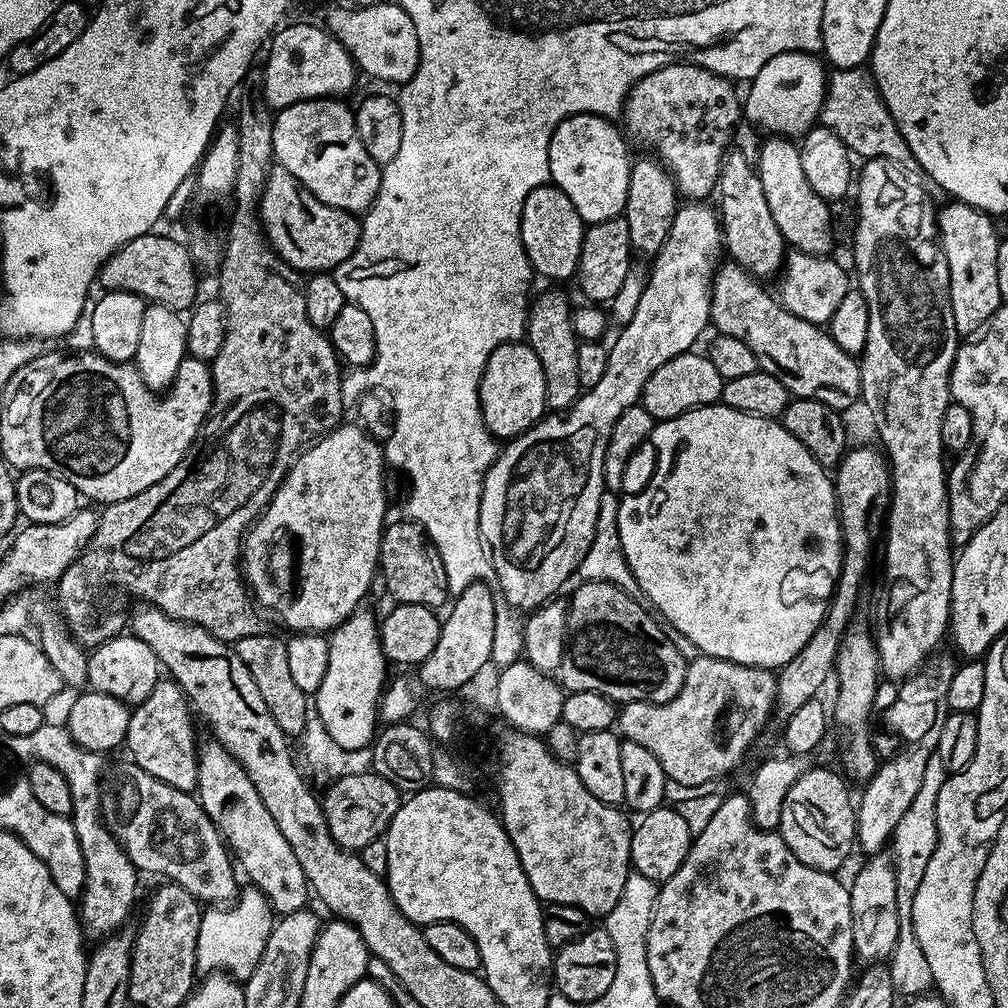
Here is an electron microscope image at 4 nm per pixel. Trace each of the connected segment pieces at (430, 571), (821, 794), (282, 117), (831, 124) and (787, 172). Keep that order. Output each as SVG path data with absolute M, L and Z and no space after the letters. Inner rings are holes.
M401 518L397 524L389 523L385 527L380 536L378 572L382 580L384 576L384 584L388 587L388 592L393 596L393 601L396 604L417 604L433 610L440 610L440 607L443 609L449 603L450 593L446 582L446 566L442 566L442 558L436 547L433 546L432 539L424 533L424 527L421 524L416 524L413 520Z
M828 768L804 771L786 794L778 825L780 835L802 863L831 873L843 866L848 851L854 848L857 839L857 809L854 800L848 797L845 777L836 772Z
M321 98L318 100L303 100L289 108L281 108L274 116L274 160L279 167L286 169L290 174L294 174L294 178L298 178L298 182L302 186L306 186L306 190L310 190L310 194L314 194L314 198L318 198L318 202L326 202L326 206L337 208L338 210L346 210L353 214L363 214L371 208L374 198L380 189L381 165L374 162L374 158L370 158L370 154L366 154L366 146L362 146L362 142L356 133L356 114L351 107L344 105L345 101L340 98Z
M833 71L826 84L824 105L820 107L818 120L823 127L829 128L834 134L838 134L838 138L842 138L849 153L857 157L860 155L864 160L889 160L895 168L908 173L914 186L922 186L929 194L937 191L934 178L930 178L930 174L922 170L918 158L914 158L910 146L906 146L902 130L898 130L894 118L884 104L884 99L880 96L880 91L876 88L875 80L867 71Z
M769 135L765 140L768 141L761 146L760 157L755 157L754 163L762 178L762 190L766 190L770 214L774 214L778 230L782 230L785 245L815 256L831 253L832 212L828 209L831 207L829 201L810 190L810 182L806 182L806 174L802 174L799 147L787 136Z

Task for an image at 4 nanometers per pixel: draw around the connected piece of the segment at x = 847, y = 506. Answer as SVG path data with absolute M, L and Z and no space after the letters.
M849 447L840 463L834 469L836 486L836 506L840 517L840 531L844 546L844 562L840 565L840 577L832 598L828 602L828 612L824 620L814 630L810 642L790 658L784 667L775 673L776 702L774 720L783 726L806 702L817 699L827 682L833 675L836 655L840 653L840 643L844 633L853 623L852 615L856 612L856 603L860 600L860 587L864 584L864 575L872 564L872 543L877 543L878 529L886 516L890 503L890 465L883 451L875 452L872 448Z

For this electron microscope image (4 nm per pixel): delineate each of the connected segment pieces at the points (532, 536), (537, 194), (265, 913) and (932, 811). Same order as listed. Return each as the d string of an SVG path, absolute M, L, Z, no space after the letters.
M688 202L683 206L677 207L676 217L670 226L670 234L651 261L651 264L653 263L652 272L650 268L644 282L642 298L638 302L638 310L634 310L634 318L630 318L630 322L619 329L620 333L617 334L616 341L610 344L608 348L606 374L602 374L602 379L598 382L598 386L581 391L579 398L563 414L545 415L539 424L533 424L521 436L507 441L503 445L502 451L497 455L496 461L490 466L490 470L484 475L484 489L480 499L480 535L487 551L490 553L494 577L496 576L497 582L500 583L501 593L499 592L499 595L502 597L502 600L502 595L504 595L504 600L510 607L521 608L524 614L531 613L539 608L541 604L546 604L553 599L559 593L556 591L567 582L568 575L571 572L573 575L579 569L582 558L588 553L588 547L592 544L592 539L596 533L596 523L600 517L600 499L604 497L606 491L604 487L604 455L606 454L606 446L610 442L610 434L614 430L614 422L618 422L618 418L627 408L637 407L641 403L646 382L650 378L650 374L654 374L654 370L658 370L658 366L670 362L670 358L681 356L684 352L693 351L697 347L696 339L704 331L709 331L712 318L712 273L716 271L722 260L722 225L717 213L713 209L711 212L707 208L708 206L704 202Z
M549 182L530 190L522 206L520 219L520 237L526 250L532 271L537 277L545 276L548 280L569 280L576 274L580 261L582 238L585 230L584 219L574 210L574 202L562 194L562 190Z
M248 886L245 892L243 889L231 906L209 907L200 917L200 933L196 947L197 973L212 974L223 970L236 978L251 976L264 953L264 944L268 941L273 927L274 909L263 892L255 886Z
M930 755L926 762L926 770L922 786L918 789L909 809L902 815L894 835L890 840L891 857L894 859L896 870L896 913L900 923L900 933L890 957L888 969L892 979L892 988L901 997L916 998L927 988L933 987L930 962L926 962L926 954L922 954L922 942L918 942L918 934L912 925L912 903L914 894L922 882L922 874L926 874L926 866L936 849L936 803L946 779L946 769L942 758Z

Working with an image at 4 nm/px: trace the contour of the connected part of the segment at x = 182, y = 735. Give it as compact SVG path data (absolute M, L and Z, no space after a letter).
M162 678L150 690L150 698L131 709L132 717L128 723L126 749L132 757L131 763L138 765L146 774L163 784L174 786L183 792L192 792L197 787L198 739L192 729L194 712L190 701L171 678Z

